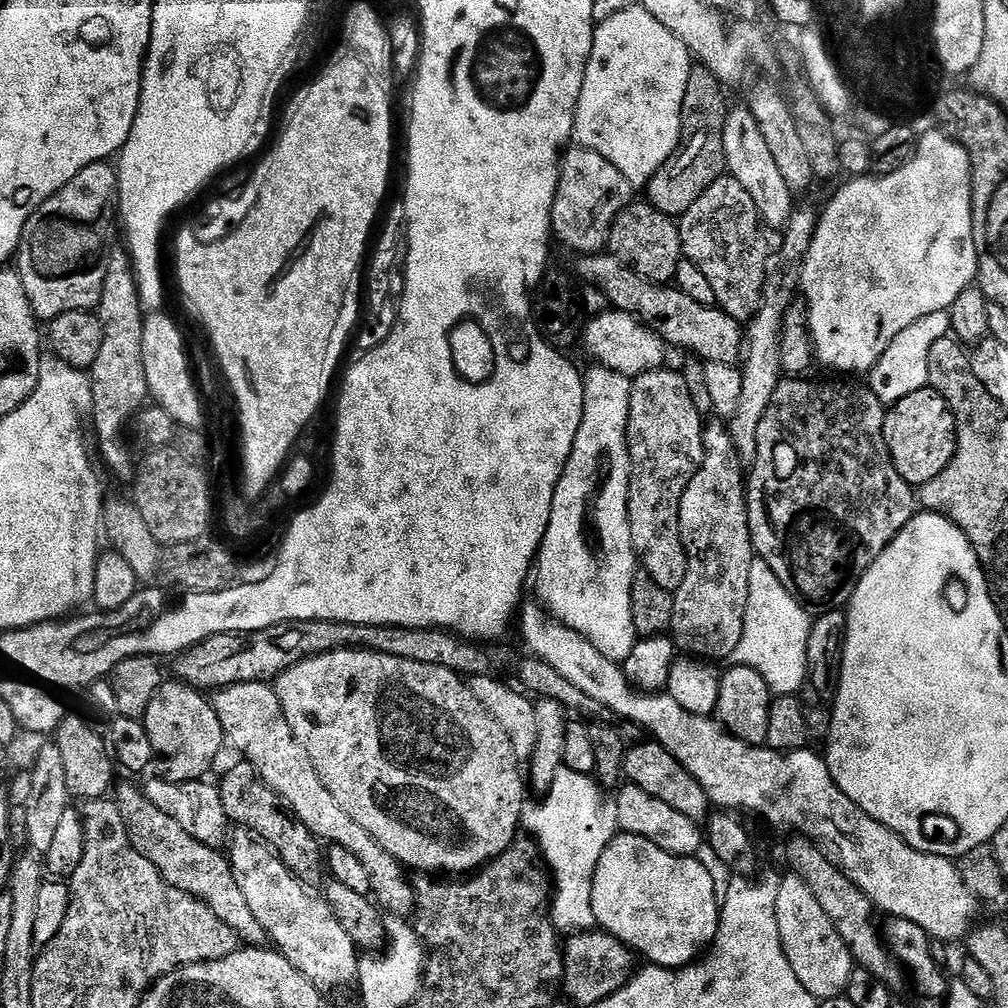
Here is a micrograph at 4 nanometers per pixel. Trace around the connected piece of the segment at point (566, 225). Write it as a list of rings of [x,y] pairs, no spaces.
[[[572,147],[562,156],[560,181],[552,207],[552,231],[557,241],[560,239],[577,254],[603,253],[608,248],[612,223],[623,208],[633,203],[634,189],[622,170],[602,158],[602,154],[589,148]]]

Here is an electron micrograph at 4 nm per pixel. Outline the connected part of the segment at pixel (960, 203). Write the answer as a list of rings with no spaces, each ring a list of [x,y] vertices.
[[[946,131],[928,132],[919,137],[916,155],[906,166],[887,174],[869,174],[849,179],[832,196],[828,209],[819,213],[816,230],[810,242],[809,254],[802,261],[799,269],[799,287],[802,289],[806,301],[806,319],[808,321],[808,335],[812,337],[812,347],[815,355],[828,368],[836,372],[864,372],[871,373],[872,368],[880,361],[882,354],[896,338],[906,330],[906,326],[914,326],[922,318],[935,312],[948,312],[952,303],[966,289],[973,287],[980,270],[980,249],[976,247],[976,231],[972,221],[972,185],[974,183],[974,169],[968,150],[959,140],[953,140]]]

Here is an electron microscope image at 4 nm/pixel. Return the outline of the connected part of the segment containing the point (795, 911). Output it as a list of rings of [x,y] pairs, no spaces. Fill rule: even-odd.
[[[794,874],[781,875],[776,895],[776,917],[778,918],[778,934],[782,938],[782,950],[790,962],[790,970],[806,990],[818,1002],[835,1000],[843,997],[848,990],[850,974],[854,961],[848,943],[841,938],[834,922],[818,906],[818,898],[814,898],[814,890],[802,882]]]

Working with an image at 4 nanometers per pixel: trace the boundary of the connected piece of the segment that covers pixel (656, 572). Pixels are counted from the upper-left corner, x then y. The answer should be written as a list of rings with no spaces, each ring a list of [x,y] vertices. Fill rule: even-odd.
[[[657,370],[647,372],[632,380],[630,394],[630,418],[628,419],[628,453],[632,459],[632,477],[628,487],[628,521],[632,535],[632,548],[643,571],[662,590],[675,593],[686,578],[688,559],[682,546],[682,534],[678,526],[678,510],[682,506],[682,494],[690,486],[690,478],[700,469],[704,457],[705,421],[700,421],[696,400],[688,389],[688,384],[676,372]]]

